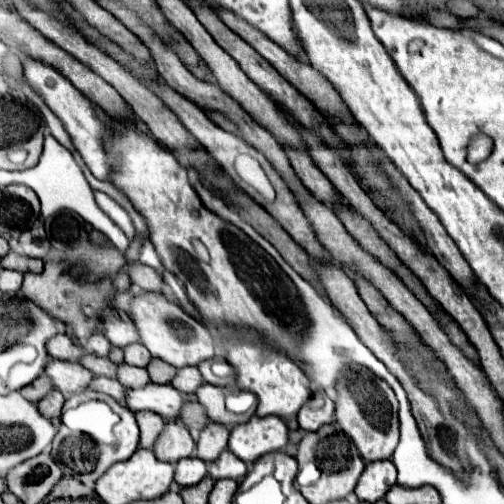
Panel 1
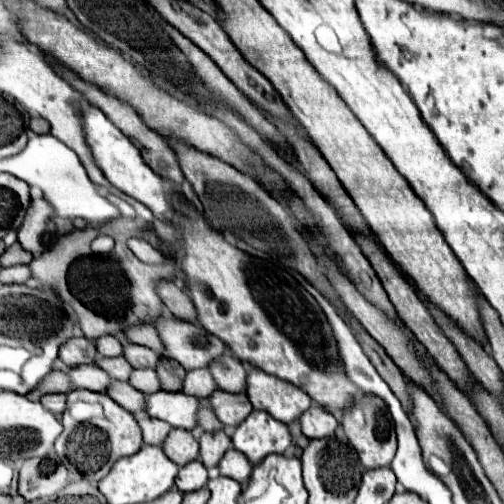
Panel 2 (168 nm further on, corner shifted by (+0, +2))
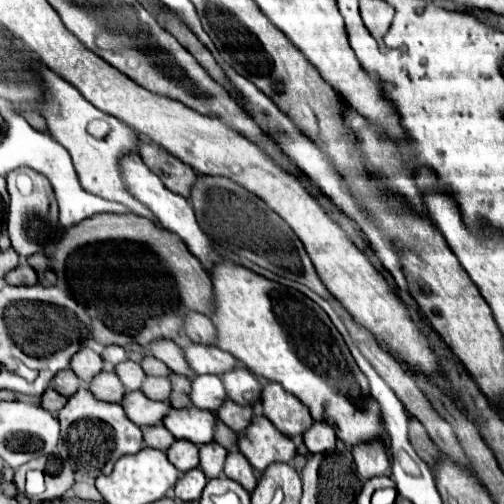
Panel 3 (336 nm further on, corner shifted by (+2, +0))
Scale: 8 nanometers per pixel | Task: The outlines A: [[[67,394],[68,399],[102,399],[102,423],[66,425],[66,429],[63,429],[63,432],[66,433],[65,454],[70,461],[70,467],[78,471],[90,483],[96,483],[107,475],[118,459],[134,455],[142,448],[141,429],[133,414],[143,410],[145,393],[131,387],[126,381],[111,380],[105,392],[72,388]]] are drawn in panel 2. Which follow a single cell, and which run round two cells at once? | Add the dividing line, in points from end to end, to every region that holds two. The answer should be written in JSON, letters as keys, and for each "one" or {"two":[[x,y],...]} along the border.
{"A":{"two":[[104,392],[118,403],[132,414]]}}

